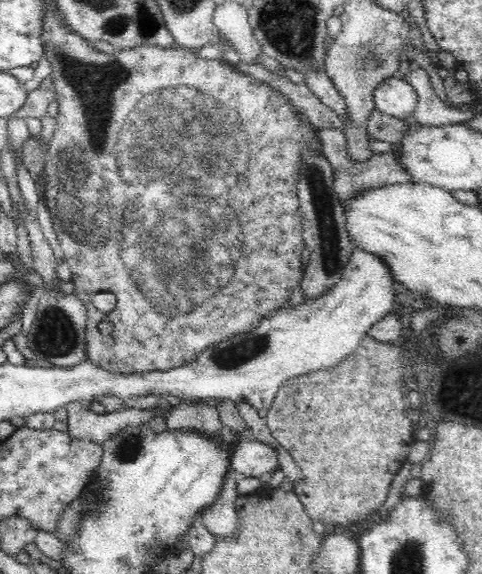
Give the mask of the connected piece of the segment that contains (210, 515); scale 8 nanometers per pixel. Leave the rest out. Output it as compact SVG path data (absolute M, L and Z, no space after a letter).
M233 469L227 471L217 501L201 511L201 521L207 526L211 535L221 539L235 539L239 535L239 522L237 522L239 516L235 503L240 495L237 484L244 477Z

